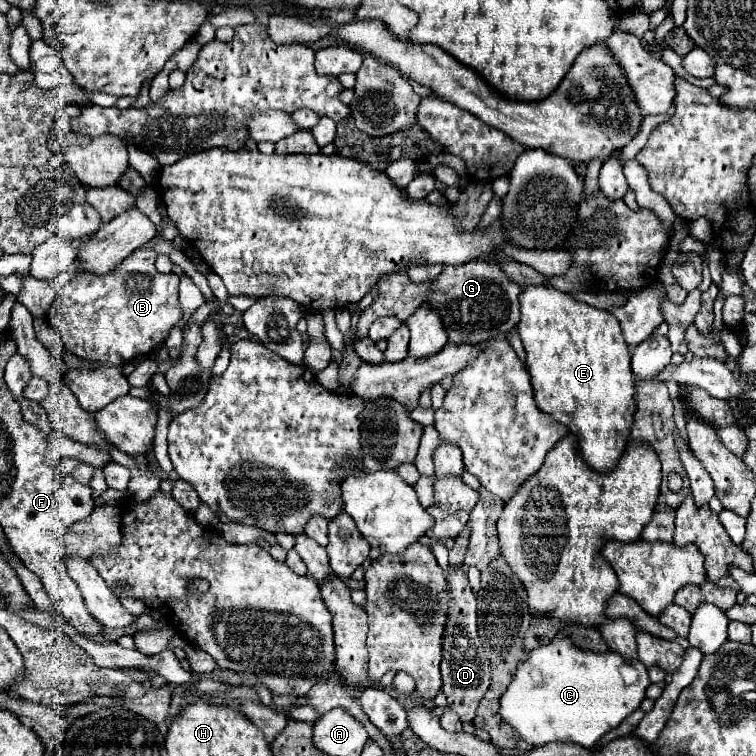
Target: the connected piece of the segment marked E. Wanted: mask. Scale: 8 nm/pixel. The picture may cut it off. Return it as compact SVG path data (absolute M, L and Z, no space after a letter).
M527 286L519 300L521 322L517 324L517 332L527 352L527 370L531 374L537 408L545 414L551 414L557 422L565 424L577 436L581 456L589 468L595 472L615 470L621 454L627 448L633 418L637 412L631 354L627 342L623 340L617 318L607 310L597 310L589 304L577 302L571 298L571 294L565 294L551 286Z

